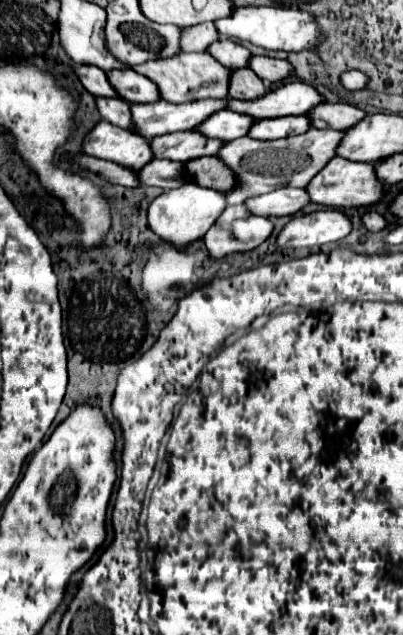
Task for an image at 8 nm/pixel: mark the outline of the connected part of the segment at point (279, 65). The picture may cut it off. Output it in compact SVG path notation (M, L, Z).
M252 56L248 60L248 68L254 70L266 82L280 82L288 74L292 74L292 66L286 60L268 58L268 56Z

